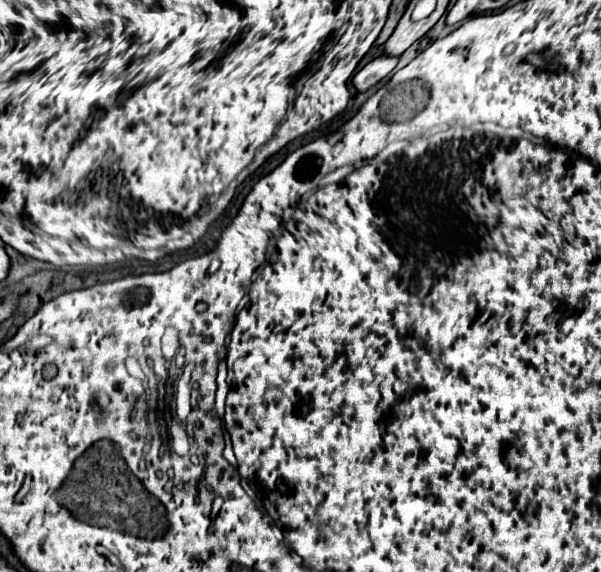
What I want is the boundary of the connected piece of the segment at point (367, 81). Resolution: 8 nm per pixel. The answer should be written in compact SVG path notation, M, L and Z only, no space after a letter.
M381 55L381 57L369 61L369 63L353 77L355 89L357 89L359 93L371 89L373 85L377 85L383 77L387 77L387 75L395 69L397 61L399 61L399 57L389 57L389 55Z

